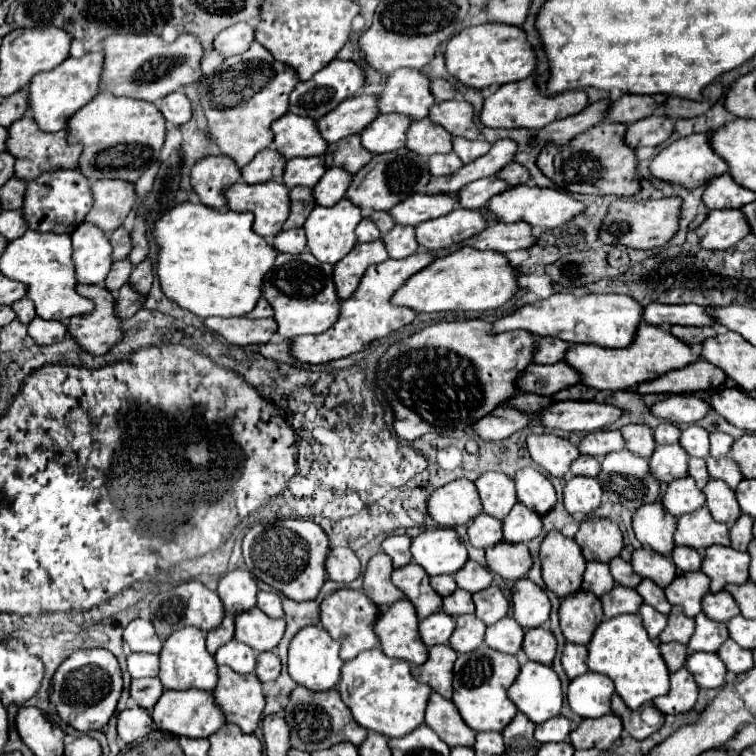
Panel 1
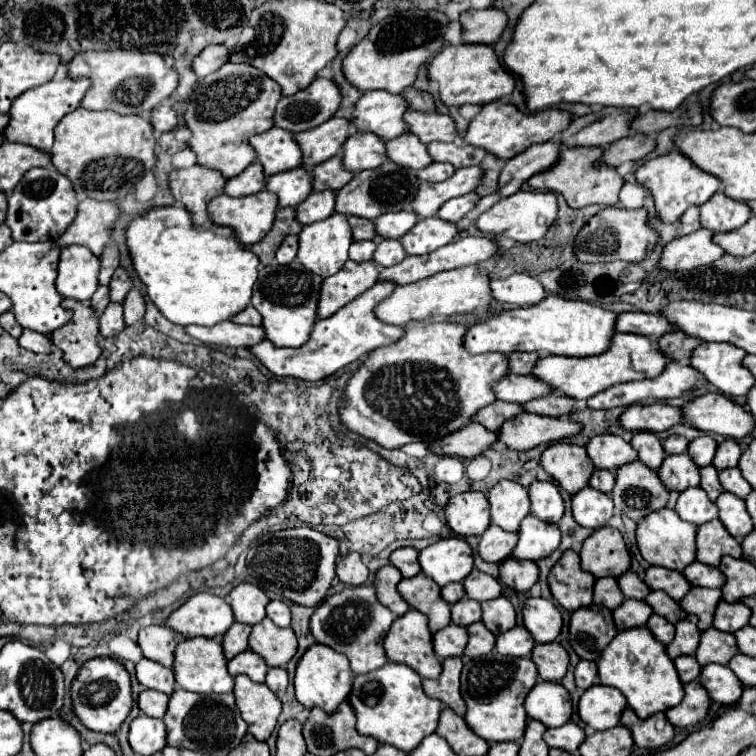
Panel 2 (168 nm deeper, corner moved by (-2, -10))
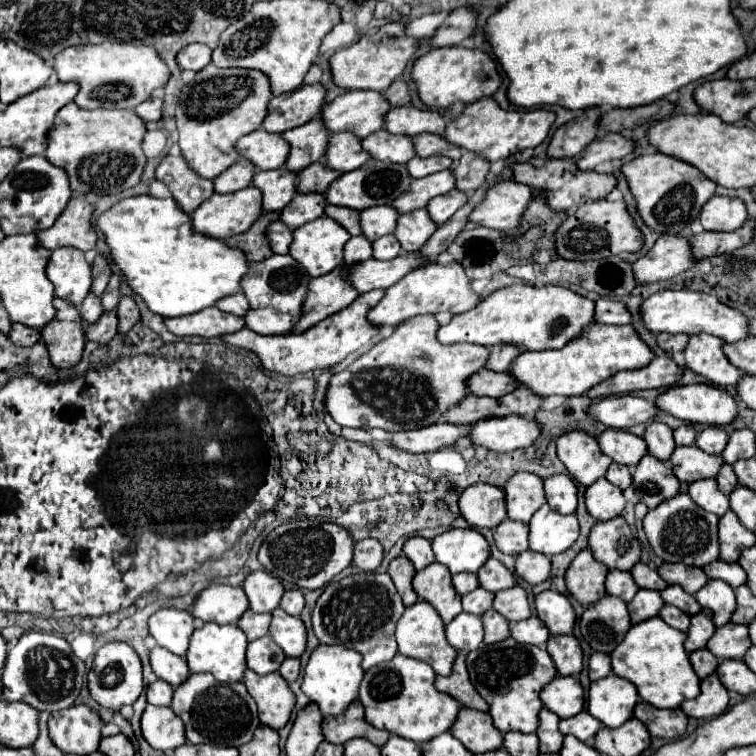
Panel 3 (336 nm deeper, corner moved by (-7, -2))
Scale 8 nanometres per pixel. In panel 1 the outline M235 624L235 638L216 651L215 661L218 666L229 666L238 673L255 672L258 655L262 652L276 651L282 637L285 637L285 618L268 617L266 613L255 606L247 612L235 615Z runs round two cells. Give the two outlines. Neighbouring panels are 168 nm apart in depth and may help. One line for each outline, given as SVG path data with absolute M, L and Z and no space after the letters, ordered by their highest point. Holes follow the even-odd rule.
M257 606L235 615L235 624L235 639L250 645L259 654L276 651L282 637L285 637L285 618L268 617Z
M235 638L220 647L214 658L218 666L226 665L243 674L255 672L259 653L250 645L240 643Z

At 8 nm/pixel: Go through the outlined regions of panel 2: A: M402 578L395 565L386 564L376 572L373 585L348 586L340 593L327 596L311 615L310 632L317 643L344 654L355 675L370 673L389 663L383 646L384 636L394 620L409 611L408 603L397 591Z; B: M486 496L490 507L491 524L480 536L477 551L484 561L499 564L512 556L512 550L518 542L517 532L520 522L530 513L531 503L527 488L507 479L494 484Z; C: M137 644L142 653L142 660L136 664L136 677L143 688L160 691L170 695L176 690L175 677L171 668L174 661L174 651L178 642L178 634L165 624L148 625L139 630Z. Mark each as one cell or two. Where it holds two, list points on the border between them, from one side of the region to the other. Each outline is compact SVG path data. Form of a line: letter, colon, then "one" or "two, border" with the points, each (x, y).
A: two, border (372, 586), (375, 588), (376, 598), (397, 616)
B: two, border (491, 524), (495, 523), (505, 530), (516, 532)
C: two, border (144, 658), (155, 660), (170, 668)

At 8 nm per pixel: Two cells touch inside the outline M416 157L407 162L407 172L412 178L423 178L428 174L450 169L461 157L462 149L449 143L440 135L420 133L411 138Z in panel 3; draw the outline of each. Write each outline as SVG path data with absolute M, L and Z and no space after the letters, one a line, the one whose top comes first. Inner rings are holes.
M420 133L420 135L412 137L411 142L413 142L413 150L419 158L445 156L451 158L456 165L461 157L462 149L449 143L440 135Z
M432 156L428 158L412 157L407 162L407 172L412 178L423 178L428 174L436 173L441 170L450 169L454 166L454 161L445 156Z

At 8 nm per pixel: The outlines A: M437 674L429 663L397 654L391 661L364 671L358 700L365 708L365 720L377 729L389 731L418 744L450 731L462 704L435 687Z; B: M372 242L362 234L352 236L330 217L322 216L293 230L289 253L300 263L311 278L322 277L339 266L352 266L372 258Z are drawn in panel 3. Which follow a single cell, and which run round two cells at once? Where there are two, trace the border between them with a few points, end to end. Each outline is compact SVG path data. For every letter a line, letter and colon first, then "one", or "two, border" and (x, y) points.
A: one
B: two, border (352, 236), (343, 245), (343, 265)

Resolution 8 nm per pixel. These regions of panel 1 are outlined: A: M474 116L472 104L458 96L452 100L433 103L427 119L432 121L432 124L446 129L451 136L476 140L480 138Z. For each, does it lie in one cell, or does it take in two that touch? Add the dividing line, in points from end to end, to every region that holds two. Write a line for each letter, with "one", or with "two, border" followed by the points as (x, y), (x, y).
A: one

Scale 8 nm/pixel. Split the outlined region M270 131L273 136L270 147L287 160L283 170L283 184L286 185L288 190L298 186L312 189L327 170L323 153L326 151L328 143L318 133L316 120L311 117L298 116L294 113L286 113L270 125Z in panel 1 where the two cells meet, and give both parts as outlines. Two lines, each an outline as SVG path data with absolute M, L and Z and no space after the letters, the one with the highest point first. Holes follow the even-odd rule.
M286 113L270 125L270 131L273 136L270 147L286 160L323 156L328 147L326 140L318 133L316 120L311 117Z
M323 156L293 157L284 166L283 184L288 190L298 186L312 189L326 170Z

